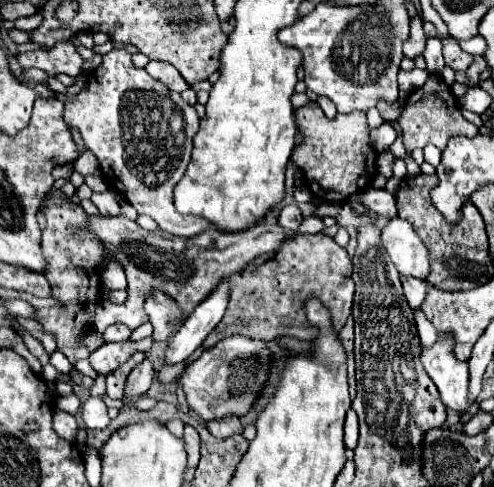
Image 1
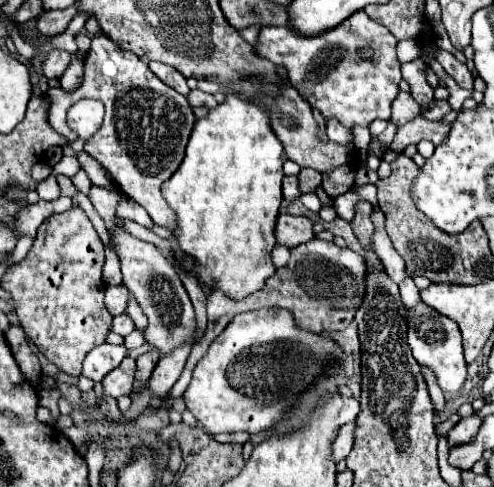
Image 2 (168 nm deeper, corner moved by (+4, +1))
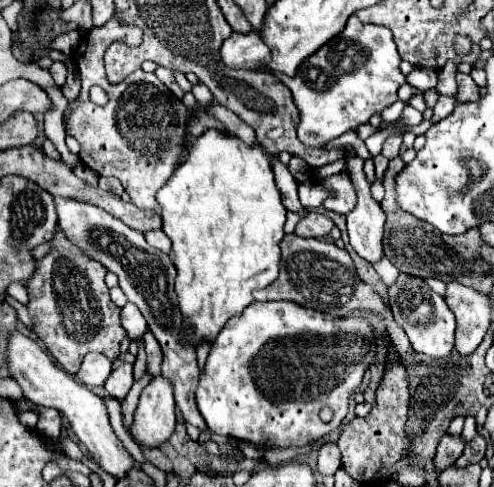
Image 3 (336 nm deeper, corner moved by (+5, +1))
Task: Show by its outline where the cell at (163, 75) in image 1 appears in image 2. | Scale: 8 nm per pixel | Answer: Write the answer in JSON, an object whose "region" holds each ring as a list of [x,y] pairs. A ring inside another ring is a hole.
{"region":[[[150,61],[148,67],[150,67],[150,71],[152,71],[162,83],[166,83],[168,87],[176,89],[176,91],[182,93],[182,95],[188,95],[190,89],[188,89],[188,85],[186,85],[186,77],[184,77],[182,73],[178,73],[174,67],[164,65],[164,63],[158,63],[158,61]]]}

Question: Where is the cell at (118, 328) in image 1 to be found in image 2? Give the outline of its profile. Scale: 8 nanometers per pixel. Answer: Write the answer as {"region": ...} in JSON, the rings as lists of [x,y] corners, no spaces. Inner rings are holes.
{"region":[[[118,315],[118,317],[112,319],[112,331],[126,337],[126,335],[130,335],[134,331],[134,323],[132,323],[132,319],[128,315]]]}

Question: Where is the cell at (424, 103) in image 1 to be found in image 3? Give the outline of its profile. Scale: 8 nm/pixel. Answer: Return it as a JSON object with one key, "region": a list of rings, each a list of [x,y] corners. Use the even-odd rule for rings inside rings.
{"region":[[[393,135],[393,137],[387,137],[385,143],[383,143],[383,155],[387,159],[393,159],[399,155],[399,149],[401,149],[401,135]]]}

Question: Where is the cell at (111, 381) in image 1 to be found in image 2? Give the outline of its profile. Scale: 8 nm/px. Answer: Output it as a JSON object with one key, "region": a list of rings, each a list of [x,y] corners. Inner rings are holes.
{"region":[[[126,357],[114,371],[110,371],[102,379],[102,389],[108,397],[122,397],[132,393],[132,383],[134,383],[134,371],[136,371],[136,361],[132,357]]]}

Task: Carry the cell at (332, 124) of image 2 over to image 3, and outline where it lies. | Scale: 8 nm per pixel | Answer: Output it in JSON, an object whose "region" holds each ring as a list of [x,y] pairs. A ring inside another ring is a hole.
{"region":[[[347,157],[347,171],[351,173],[357,191],[357,207],[347,215],[349,241],[359,257],[373,263],[379,261],[383,255],[381,239],[383,239],[385,213],[381,211],[379,203],[375,203],[371,197],[369,183],[363,173],[363,159]]]}

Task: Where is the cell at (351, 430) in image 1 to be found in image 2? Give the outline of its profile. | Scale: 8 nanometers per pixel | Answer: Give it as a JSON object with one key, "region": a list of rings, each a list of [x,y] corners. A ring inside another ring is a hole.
{"region":[[[354,421],[340,427],[338,437],[336,437],[336,441],[334,441],[334,459],[336,459],[336,461],[346,459],[348,453],[352,451],[352,447],[354,447],[354,427],[356,427]]]}

